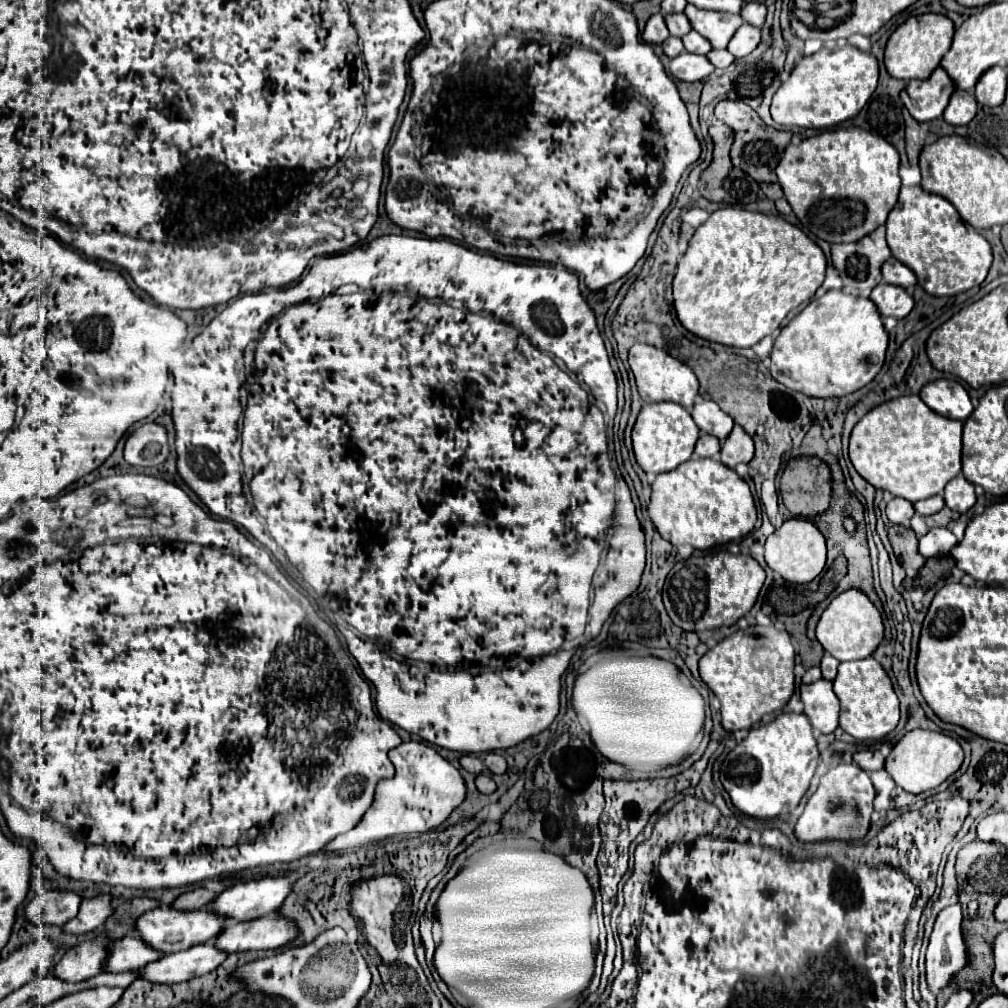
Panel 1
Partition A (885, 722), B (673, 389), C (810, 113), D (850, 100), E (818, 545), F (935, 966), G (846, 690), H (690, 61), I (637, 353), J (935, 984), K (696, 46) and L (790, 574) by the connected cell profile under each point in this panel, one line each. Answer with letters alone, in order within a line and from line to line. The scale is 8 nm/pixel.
A G
B I
C D
E L
F J
H
K

